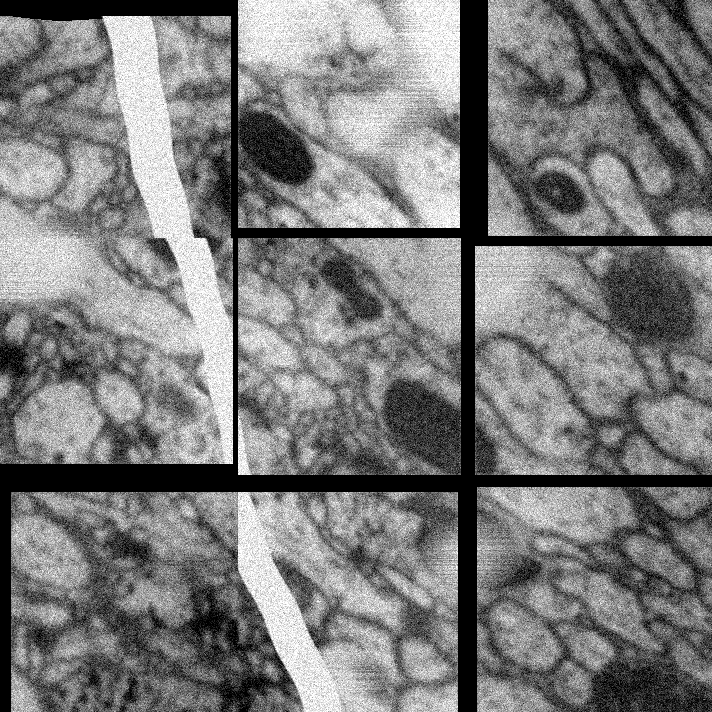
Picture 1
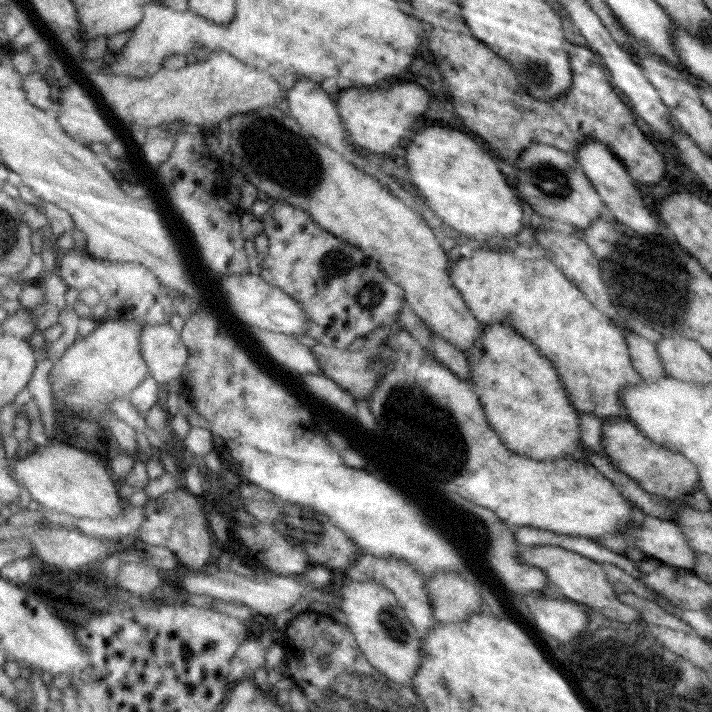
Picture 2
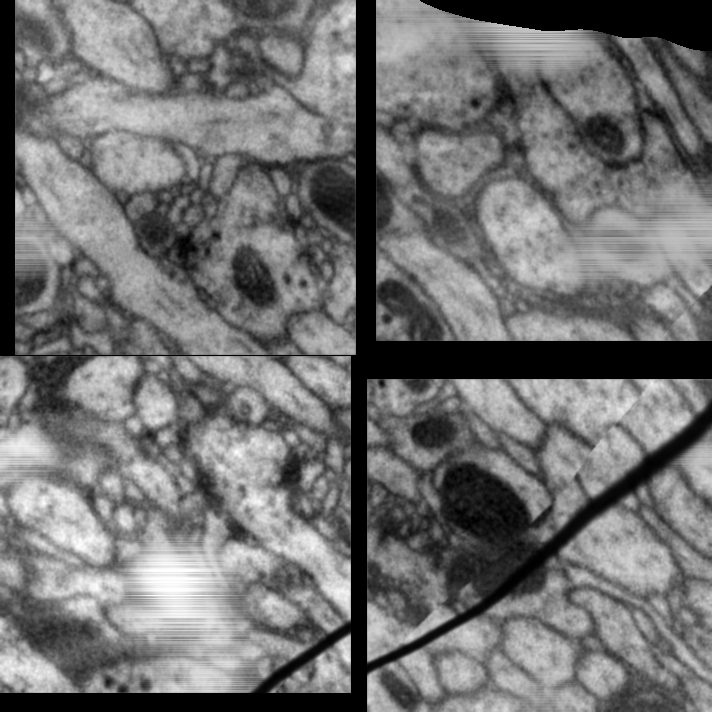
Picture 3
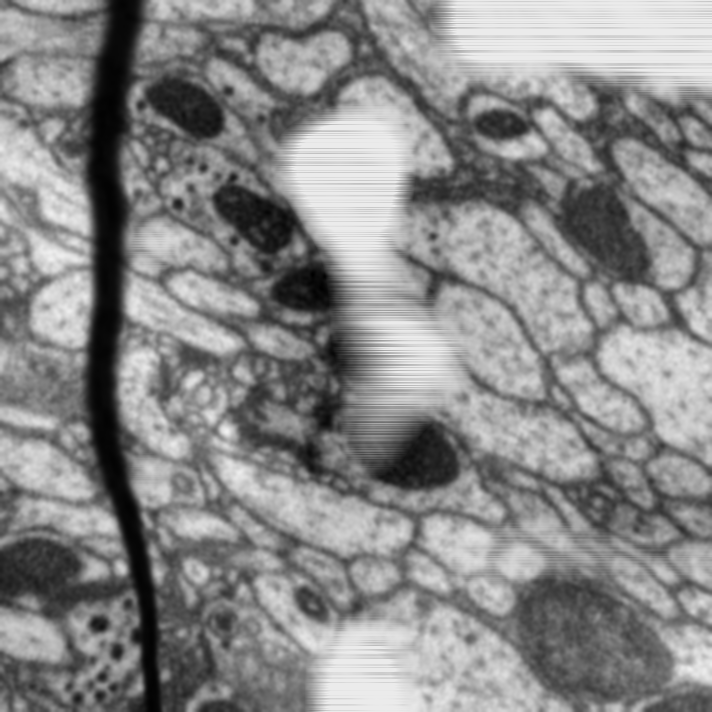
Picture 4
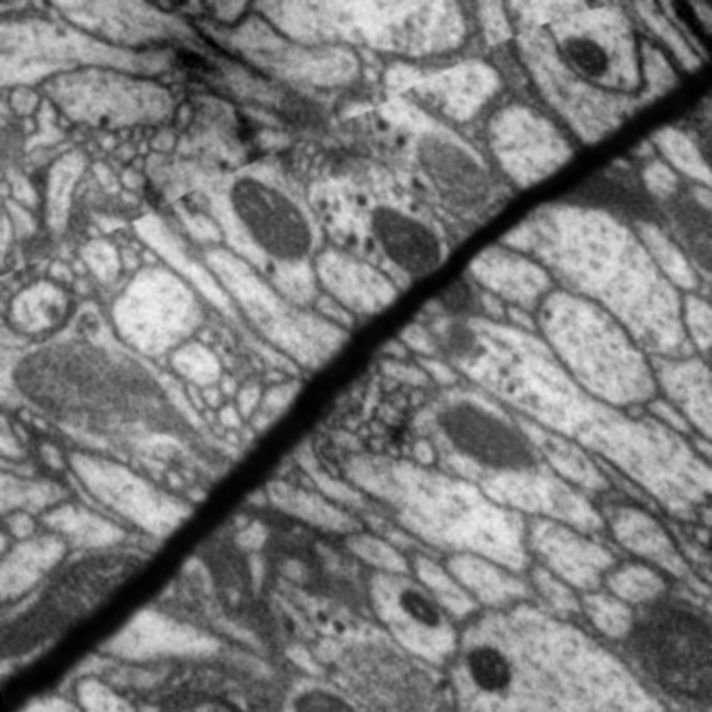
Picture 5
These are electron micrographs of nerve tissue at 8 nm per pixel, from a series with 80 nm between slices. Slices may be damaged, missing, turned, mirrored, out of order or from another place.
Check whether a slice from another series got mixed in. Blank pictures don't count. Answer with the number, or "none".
none

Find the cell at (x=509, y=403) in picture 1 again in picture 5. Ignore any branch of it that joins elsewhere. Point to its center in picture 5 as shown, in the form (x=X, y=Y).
(x=596, y=349)

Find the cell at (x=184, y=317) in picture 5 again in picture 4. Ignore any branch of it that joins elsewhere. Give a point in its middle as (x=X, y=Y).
(x=65, y=309)

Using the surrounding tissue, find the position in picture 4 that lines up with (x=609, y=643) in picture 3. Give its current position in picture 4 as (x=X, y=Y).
(x=515, y=522)

